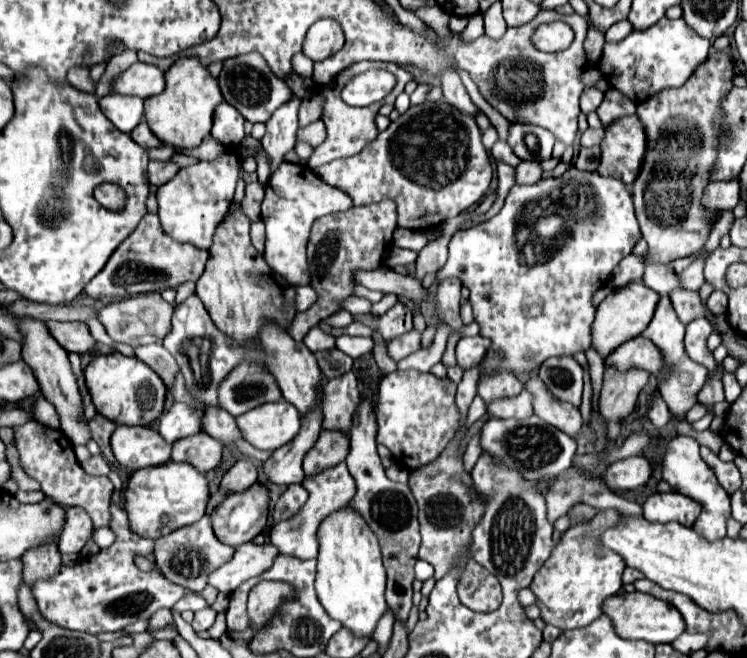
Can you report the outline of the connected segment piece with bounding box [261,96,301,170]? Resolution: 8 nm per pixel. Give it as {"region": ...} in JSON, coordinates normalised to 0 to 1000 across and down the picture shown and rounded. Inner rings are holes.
{"region":[[[395,146],[395,152],[387,152],[379,158],[379,164],[371,164],[371,170],[363,176],[363,182],[355,185],[355,207],[349,210],[349,219],[355,231],[363,237],[363,258],[371,258],[379,246],[379,234],[392,228],[395,222],[395,204],[400,195],[398,170],[400,170],[403,149]]]}

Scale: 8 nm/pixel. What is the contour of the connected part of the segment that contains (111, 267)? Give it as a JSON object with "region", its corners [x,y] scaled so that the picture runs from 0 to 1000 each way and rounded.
{"region":[[[197,325],[186,337],[186,343],[178,350],[178,356],[170,365],[165,365],[162,374],[149,386],[141,407],[114,435],[114,444],[122,453],[135,453],[135,450],[165,453],[165,450],[181,450],[181,447],[197,447],[197,444],[218,444],[250,426],[258,426],[258,429],[266,426],[277,392],[280,392],[277,380],[229,365],[218,353],[213,340],[213,328]]]}

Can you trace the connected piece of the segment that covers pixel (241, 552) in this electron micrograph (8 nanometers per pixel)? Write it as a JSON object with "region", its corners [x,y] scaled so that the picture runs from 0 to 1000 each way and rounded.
{"region":[[[341,824],[323,827],[312,851],[299,857],[280,875],[280,888],[288,891],[293,900],[312,900],[320,888],[331,884],[333,878],[357,869],[371,842],[373,836],[365,827],[349,827],[349,830]]]}

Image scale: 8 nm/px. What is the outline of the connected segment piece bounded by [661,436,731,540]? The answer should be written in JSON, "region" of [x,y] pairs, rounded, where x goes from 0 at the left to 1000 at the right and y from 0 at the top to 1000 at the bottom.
{"region":[[[904,663],[888,690],[888,729],[896,733],[906,748],[933,760],[941,772],[936,790],[928,796],[928,805],[946,821],[960,821],[973,815],[973,787],[979,781],[979,766],[976,766],[976,751],[965,742],[960,733],[954,714],[938,699],[936,693],[936,672],[925,663]]]}

